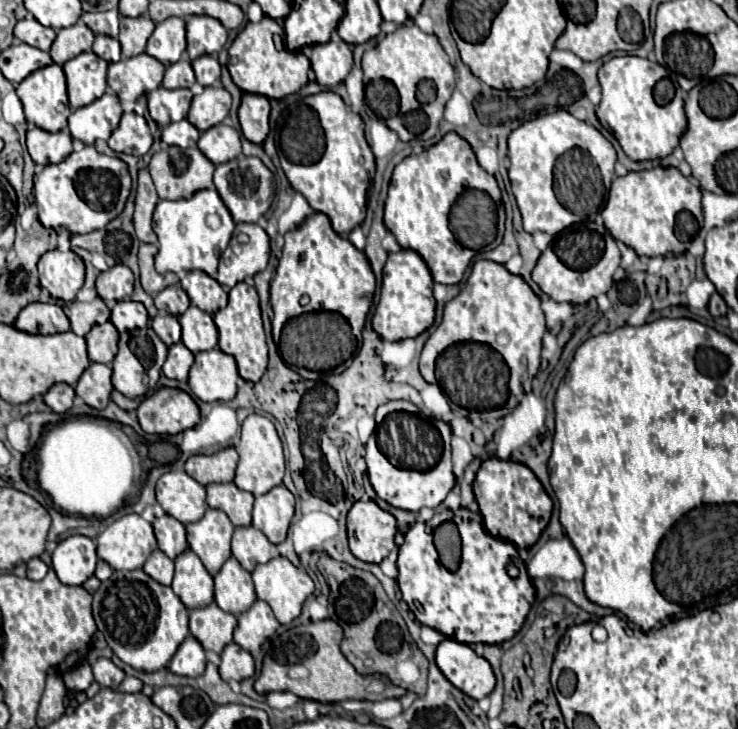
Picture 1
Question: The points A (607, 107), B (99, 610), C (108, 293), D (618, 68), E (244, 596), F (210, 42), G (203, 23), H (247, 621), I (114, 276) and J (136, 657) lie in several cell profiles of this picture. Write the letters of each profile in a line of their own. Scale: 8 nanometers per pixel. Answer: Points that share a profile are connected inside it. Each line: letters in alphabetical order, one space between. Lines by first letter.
A D
B J
C I
E
F G
H

